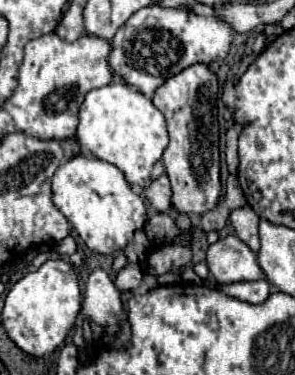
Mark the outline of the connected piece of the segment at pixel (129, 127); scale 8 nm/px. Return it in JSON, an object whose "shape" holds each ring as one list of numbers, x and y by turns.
{"shape":[[109,83,87,93,79,109,77,139,93,157,119,167,133,187,149,185,151,169,169,143,163,113,141,91,123,83]]}

